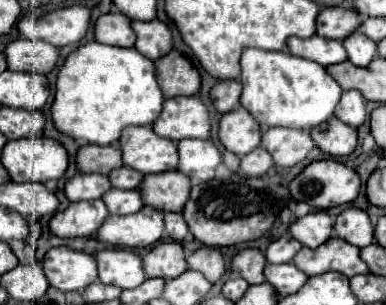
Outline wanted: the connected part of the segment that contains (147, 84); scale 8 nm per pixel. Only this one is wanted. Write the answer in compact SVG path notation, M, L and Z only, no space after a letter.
M90 42L72 52L60 68L52 120L60 132L78 144L108 146L118 142L124 128L152 124L160 116L164 100L152 60L134 48Z

